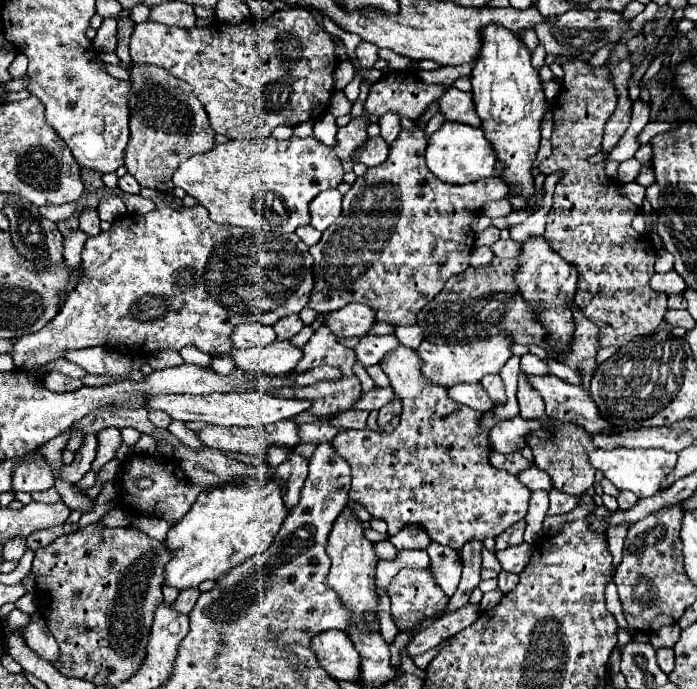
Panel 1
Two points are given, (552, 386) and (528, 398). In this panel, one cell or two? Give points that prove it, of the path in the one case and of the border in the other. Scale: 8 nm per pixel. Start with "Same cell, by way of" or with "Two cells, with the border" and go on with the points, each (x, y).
Two cells, with the border (525, 376), (527, 382), (543, 397), (546, 406), (546, 418)

